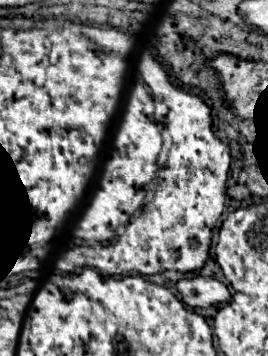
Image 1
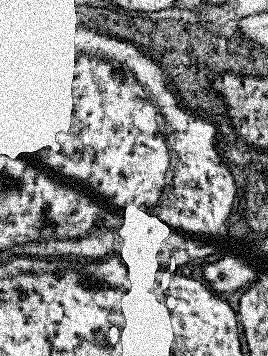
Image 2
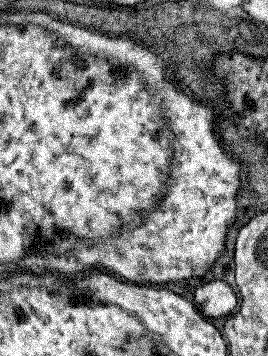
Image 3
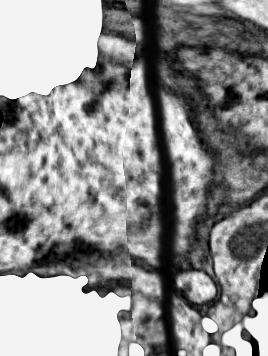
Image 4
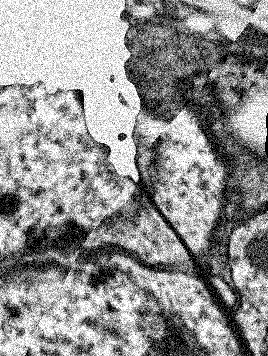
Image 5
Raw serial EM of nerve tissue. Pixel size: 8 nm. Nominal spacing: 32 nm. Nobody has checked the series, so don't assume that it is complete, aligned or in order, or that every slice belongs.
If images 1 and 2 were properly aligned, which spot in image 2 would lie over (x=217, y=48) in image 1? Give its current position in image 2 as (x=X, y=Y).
(x=223, y=68)

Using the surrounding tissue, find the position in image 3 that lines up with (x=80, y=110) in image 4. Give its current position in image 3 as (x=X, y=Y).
(x=58, y=107)

